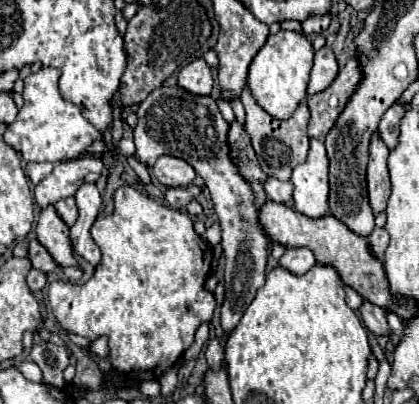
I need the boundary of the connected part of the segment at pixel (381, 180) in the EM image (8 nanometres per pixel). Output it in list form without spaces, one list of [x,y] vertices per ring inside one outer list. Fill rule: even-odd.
[[[374,131],[370,137],[370,161],[368,161],[368,197],[372,211],[378,215],[386,209],[388,197],[390,197],[390,177],[386,169],[386,157],[390,155],[390,149],[380,139],[380,133]]]

